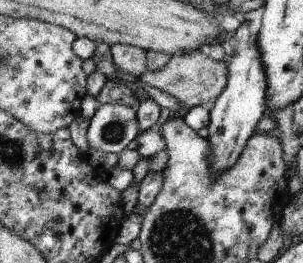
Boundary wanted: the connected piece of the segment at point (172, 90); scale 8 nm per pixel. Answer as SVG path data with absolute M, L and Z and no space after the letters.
M197 50L185 55L172 55L167 64L159 71L151 72L145 70L140 79L149 85L149 87L157 87L161 91L169 93L179 102L181 112L186 113L193 106L201 106L204 103L215 103L217 98L227 85L227 59L215 61L206 54L206 51Z

